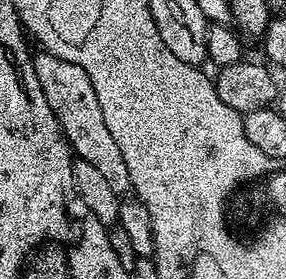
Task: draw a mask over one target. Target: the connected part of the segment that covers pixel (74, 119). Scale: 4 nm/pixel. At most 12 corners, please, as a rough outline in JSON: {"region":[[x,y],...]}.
{"region":[[33,54],[39,88],[77,158],[128,195],[127,160],[87,72]]}

